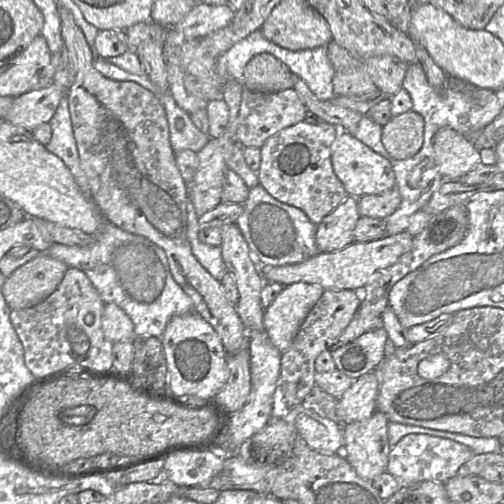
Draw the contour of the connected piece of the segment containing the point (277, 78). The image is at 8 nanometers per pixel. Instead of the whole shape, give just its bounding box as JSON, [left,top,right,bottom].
[242,53,297,92]

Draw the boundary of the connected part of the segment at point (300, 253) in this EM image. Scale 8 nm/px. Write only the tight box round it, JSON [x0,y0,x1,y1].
[236,184,319,266]

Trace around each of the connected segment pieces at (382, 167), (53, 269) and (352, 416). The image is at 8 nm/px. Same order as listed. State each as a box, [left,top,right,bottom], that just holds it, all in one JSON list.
[[331,131,396,199],[2,256,68,308],[337,371,379,425]]

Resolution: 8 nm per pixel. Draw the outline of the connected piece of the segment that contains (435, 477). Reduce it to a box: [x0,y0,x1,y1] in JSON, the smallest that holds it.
[386,434,474,486]

